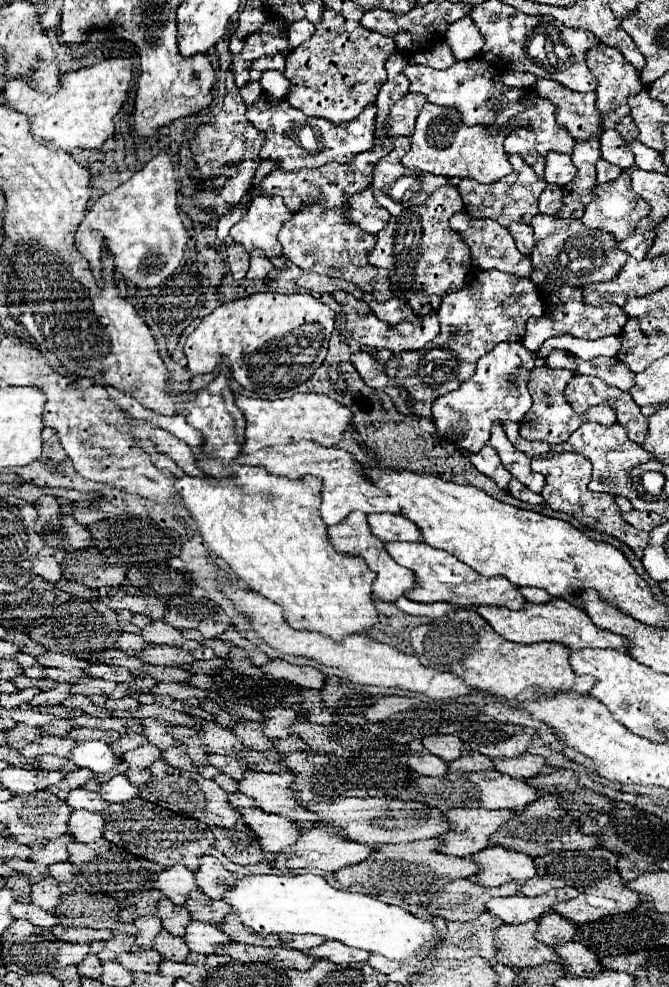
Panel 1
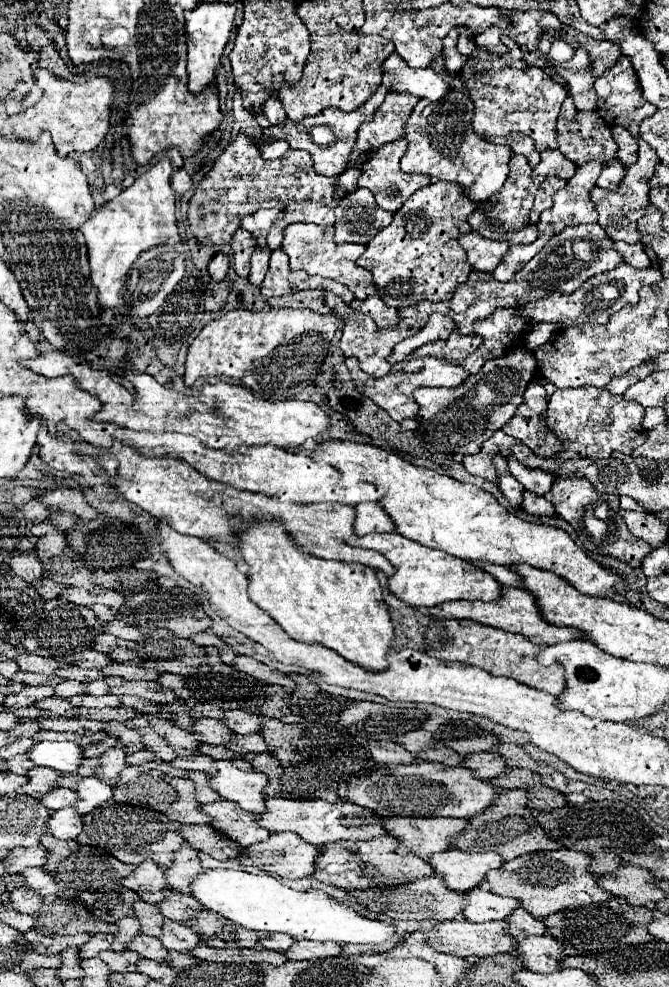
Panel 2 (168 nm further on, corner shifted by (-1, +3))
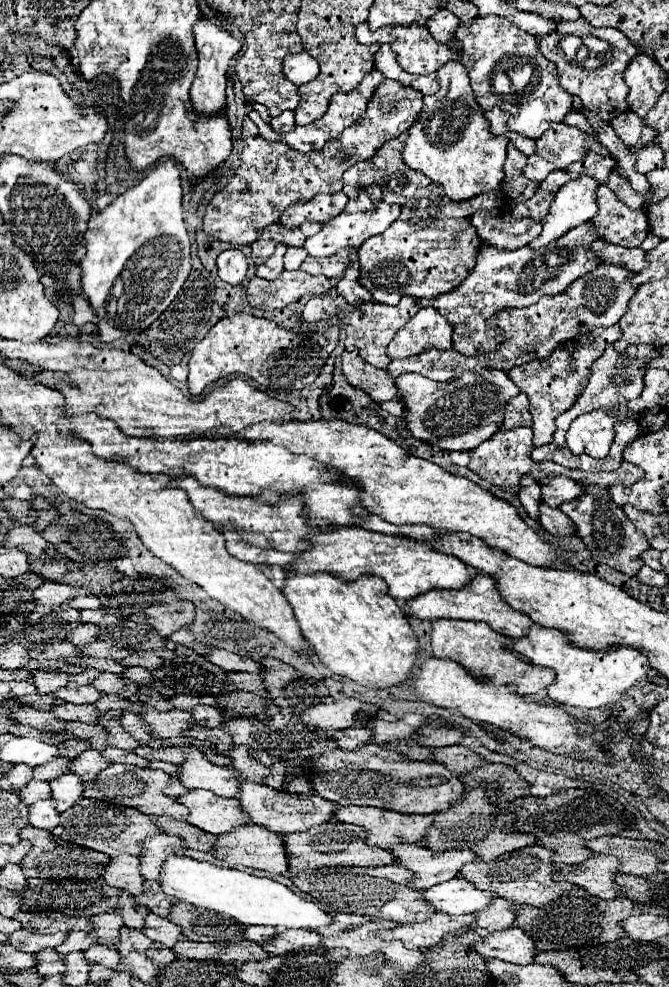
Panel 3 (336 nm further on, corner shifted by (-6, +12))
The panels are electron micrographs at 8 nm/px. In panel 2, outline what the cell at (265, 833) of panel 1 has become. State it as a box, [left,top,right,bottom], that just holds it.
[202,799,270,847]

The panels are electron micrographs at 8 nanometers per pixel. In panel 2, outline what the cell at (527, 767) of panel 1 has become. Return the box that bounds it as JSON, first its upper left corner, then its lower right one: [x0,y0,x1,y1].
[462,753,510,779]

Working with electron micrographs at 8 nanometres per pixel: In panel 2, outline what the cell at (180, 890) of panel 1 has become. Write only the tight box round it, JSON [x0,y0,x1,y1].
[122,861,166,903]

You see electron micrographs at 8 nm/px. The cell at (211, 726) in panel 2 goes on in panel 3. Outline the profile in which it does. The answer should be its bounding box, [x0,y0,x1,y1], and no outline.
[143,706,195,738]

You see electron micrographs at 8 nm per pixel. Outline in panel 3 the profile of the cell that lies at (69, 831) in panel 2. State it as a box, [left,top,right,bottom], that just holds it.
[29,798,59,830]

